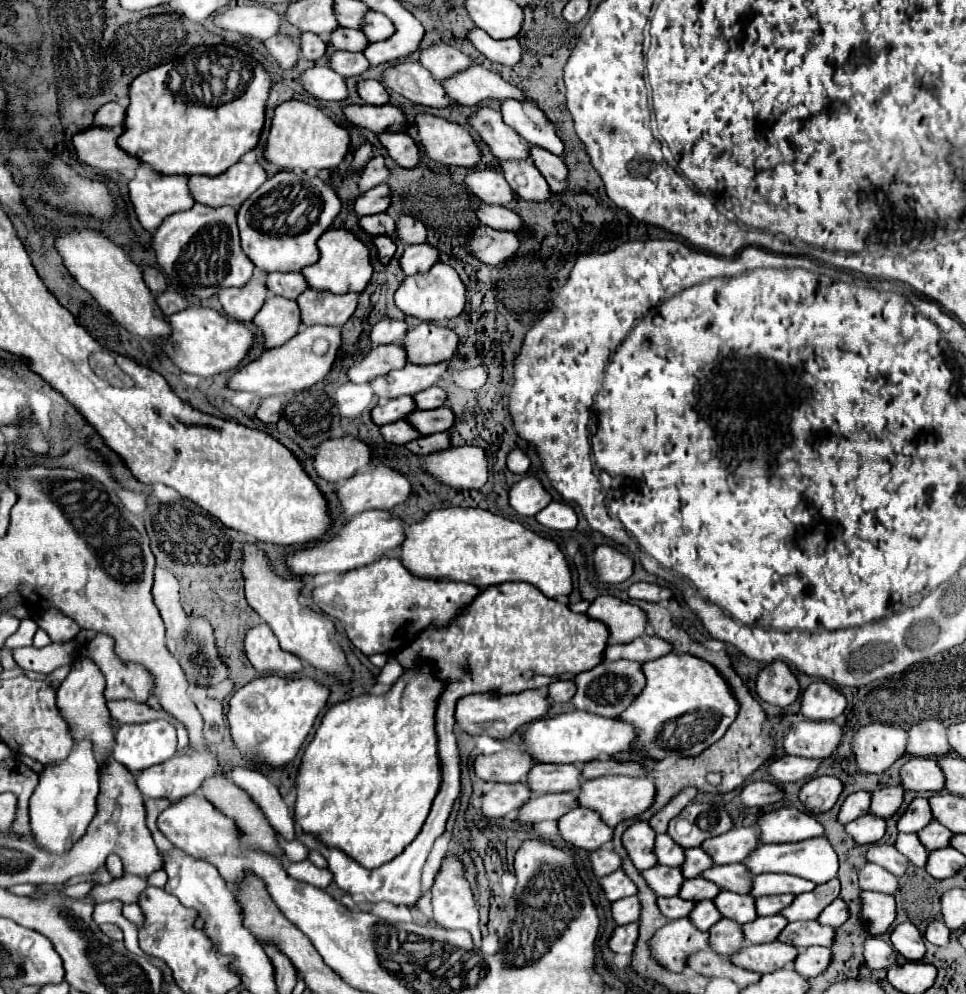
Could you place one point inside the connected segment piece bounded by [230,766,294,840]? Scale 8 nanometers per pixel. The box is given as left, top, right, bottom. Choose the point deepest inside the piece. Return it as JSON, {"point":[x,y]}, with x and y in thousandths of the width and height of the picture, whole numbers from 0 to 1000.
{"point":[271,796]}

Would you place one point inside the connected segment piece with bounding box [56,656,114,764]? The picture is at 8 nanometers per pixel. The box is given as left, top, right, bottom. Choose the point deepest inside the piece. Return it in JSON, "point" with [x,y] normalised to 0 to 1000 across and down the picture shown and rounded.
{"point":[83,702]}

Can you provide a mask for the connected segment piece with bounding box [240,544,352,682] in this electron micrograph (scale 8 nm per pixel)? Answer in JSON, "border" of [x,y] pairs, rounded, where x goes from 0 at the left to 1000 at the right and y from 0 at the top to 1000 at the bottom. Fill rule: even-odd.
{"border":[[[255,549],[251,553],[251,579],[253,579],[253,596],[255,606],[269,618],[269,622],[282,632],[286,642],[290,644],[290,650],[298,656],[304,656],[313,664],[321,666],[323,670],[329,670],[337,674],[344,680],[350,680],[354,686],[360,686],[364,676],[358,670],[356,656],[352,648],[348,646],[348,634],[340,620],[319,612],[311,610],[308,600],[315,592],[315,586],[308,581],[294,581],[290,579],[277,561],[277,557],[267,549]]]}

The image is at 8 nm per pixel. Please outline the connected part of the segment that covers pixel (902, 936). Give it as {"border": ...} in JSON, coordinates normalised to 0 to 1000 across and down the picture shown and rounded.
{"border":[[[936,928],[930,930],[921,942],[923,952],[930,960],[934,960],[938,966],[942,968],[950,968],[957,964],[959,960],[959,952],[957,952],[957,944],[952,940],[952,936],[944,930],[944,928]]]}

